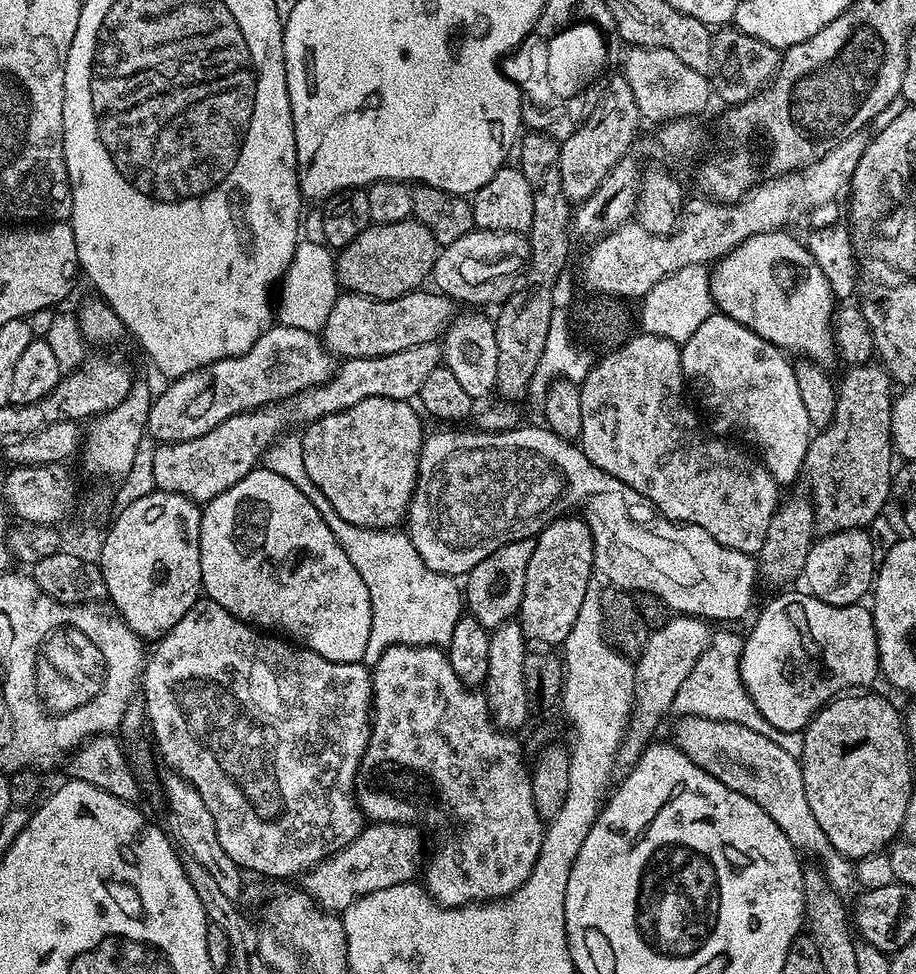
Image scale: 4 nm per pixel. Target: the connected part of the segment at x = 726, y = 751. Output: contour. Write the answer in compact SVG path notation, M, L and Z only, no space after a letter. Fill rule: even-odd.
M682 716L675 722L674 743L682 750L682 754L686 754L686 758L690 758L690 762L706 770L706 774L718 778L718 782L730 790L758 802L758 806L762 806L762 810L766 810L766 814L778 822L778 830L790 838L797 853L805 857L824 856L824 876L837 895L844 898L847 892L857 891L853 861L830 846L830 838L822 834L822 826L818 826L814 810L810 810L810 802L806 802L806 786L802 782L802 770L797 757L786 754L786 750L782 750L782 746L770 738L734 722L718 722L697 716Z

